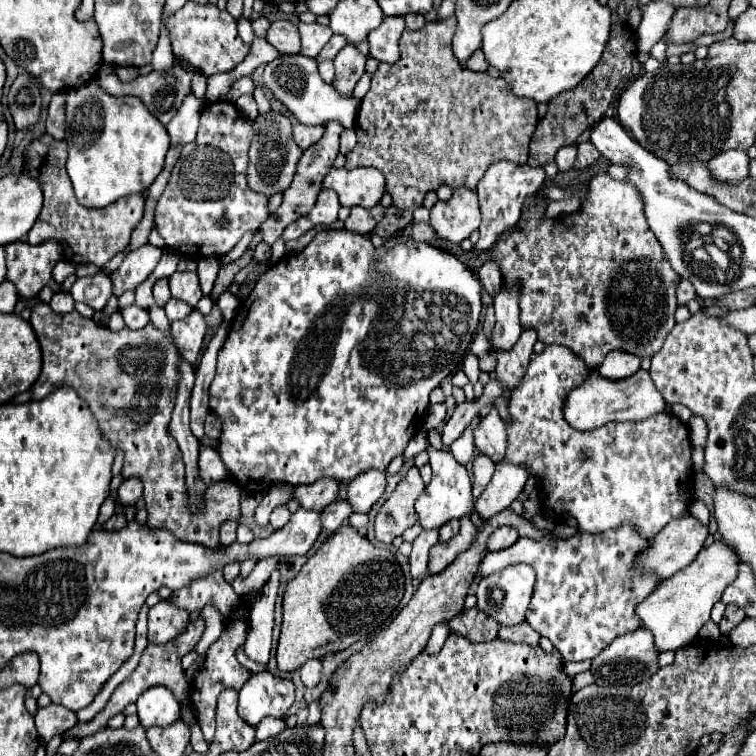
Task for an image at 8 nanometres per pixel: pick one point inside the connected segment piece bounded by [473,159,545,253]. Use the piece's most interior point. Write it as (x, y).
(505, 185)

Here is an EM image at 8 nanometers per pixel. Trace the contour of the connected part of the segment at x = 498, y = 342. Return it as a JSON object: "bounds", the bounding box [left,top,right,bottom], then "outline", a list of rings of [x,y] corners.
{"bounds":[491,287,521,351],"outline":[[[519,287],[501,289],[495,297],[495,329],[491,333],[493,349],[509,351],[517,343],[521,335],[519,325]]]}

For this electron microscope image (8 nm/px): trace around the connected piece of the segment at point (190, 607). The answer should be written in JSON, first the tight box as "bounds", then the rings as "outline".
{"bounds":[171,567,237,617],"outline":[[[223,567],[211,571],[205,577],[199,577],[195,581],[191,581],[189,585],[173,591],[171,601],[175,601],[175,605],[185,607],[187,611],[197,611],[201,607],[205,607],[207,603],[215,603],[217,609],[229,617],[237,607],[237,593],[225,583],[223,579]]]}

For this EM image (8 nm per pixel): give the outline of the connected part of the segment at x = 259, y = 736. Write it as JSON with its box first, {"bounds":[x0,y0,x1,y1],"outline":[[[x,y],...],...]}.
{"bounds":[255,717,287,741],"outline":[[[265,717],[255,725],[255,741],[263,741],[267,737],[275,737],[275,733],[281,733],[287,725],[279,717]]]}

